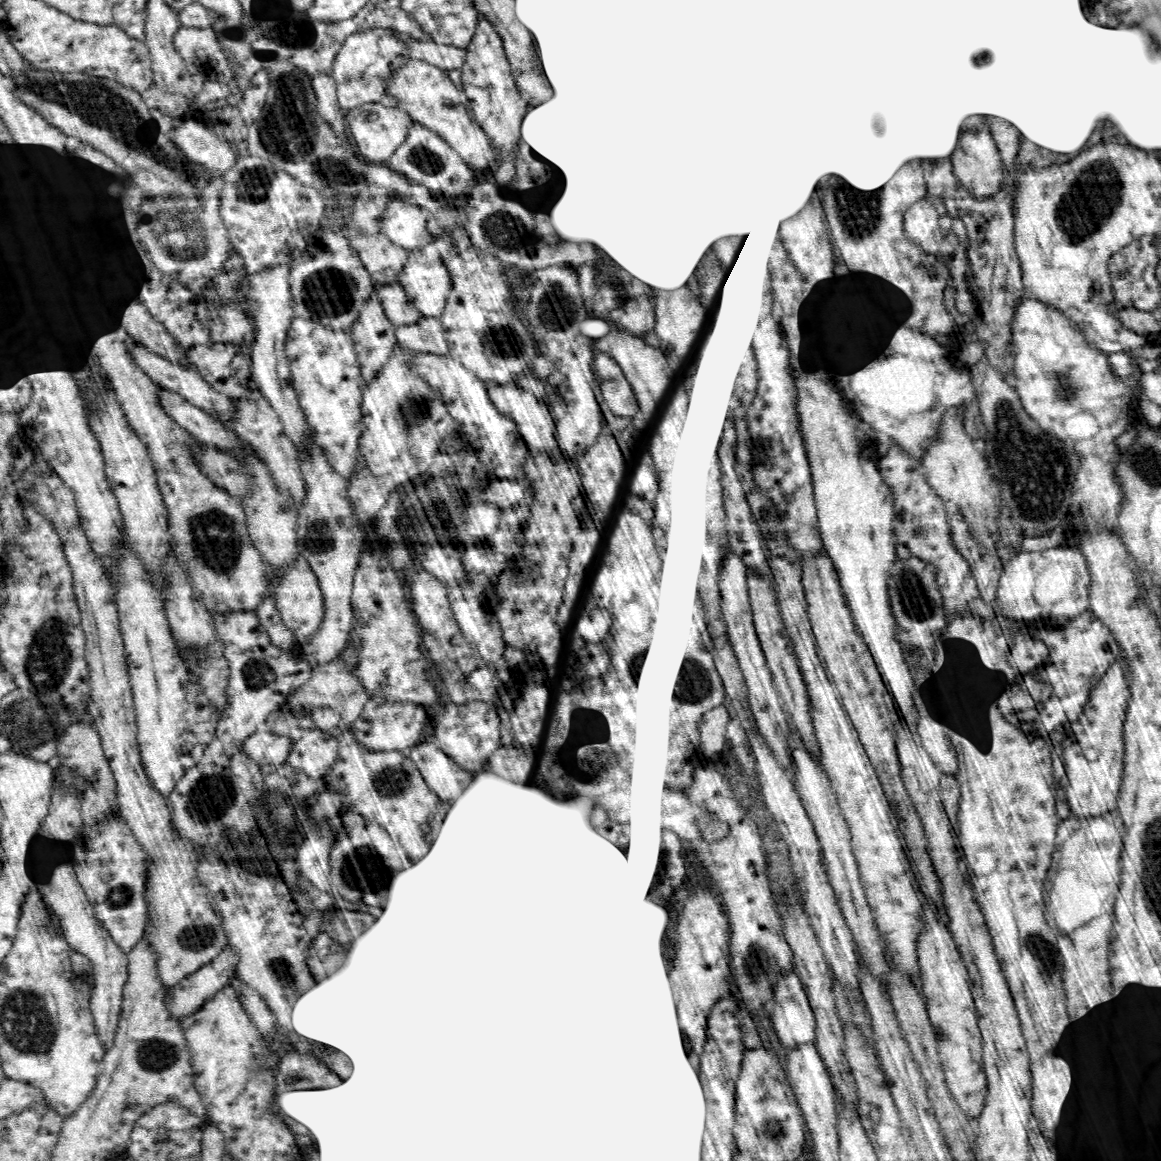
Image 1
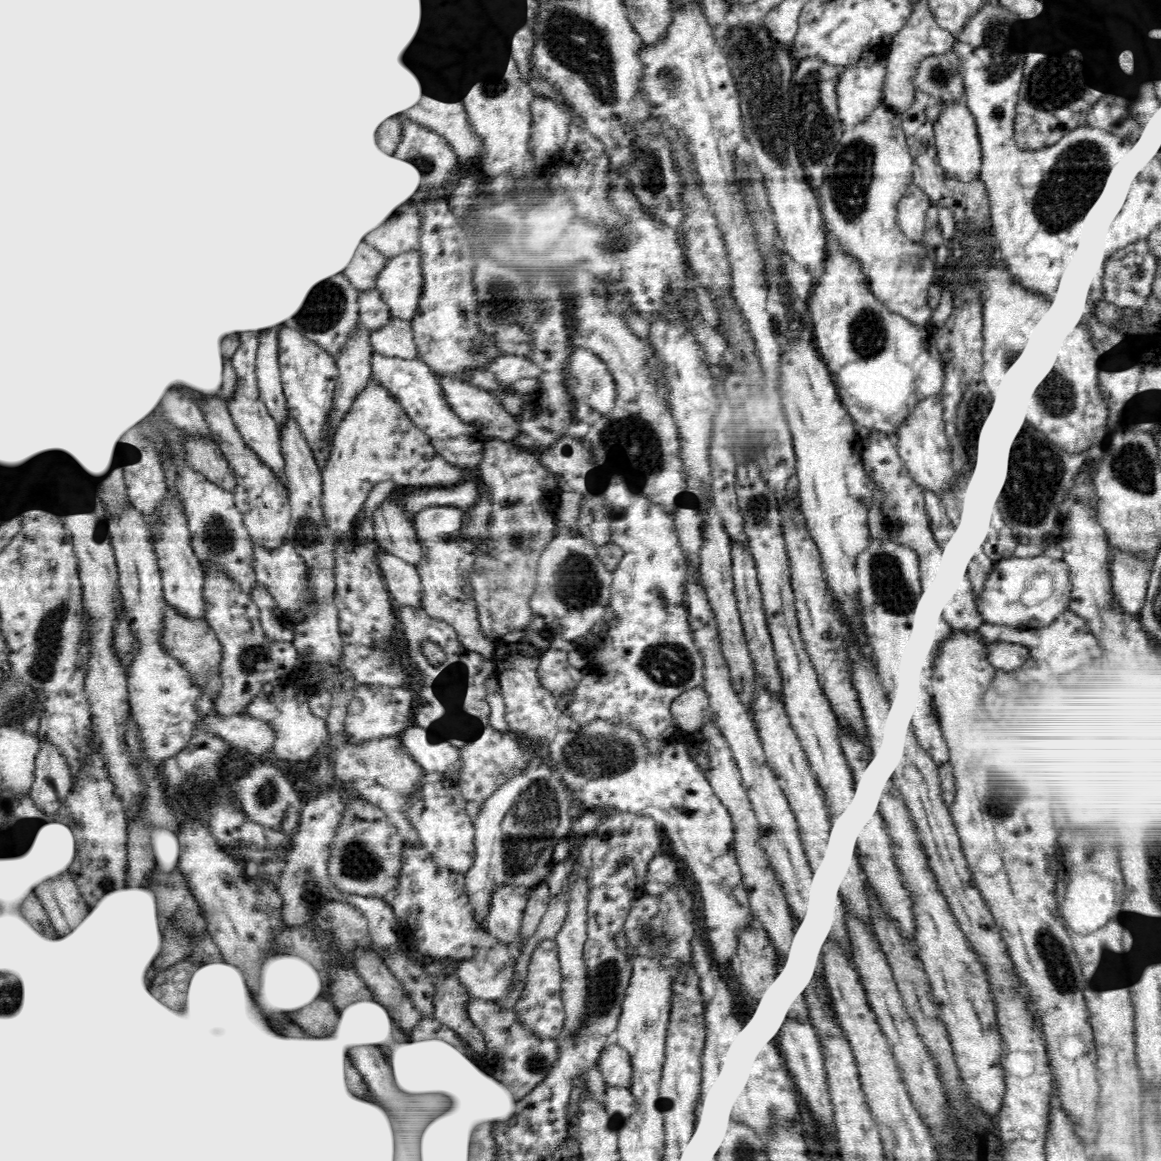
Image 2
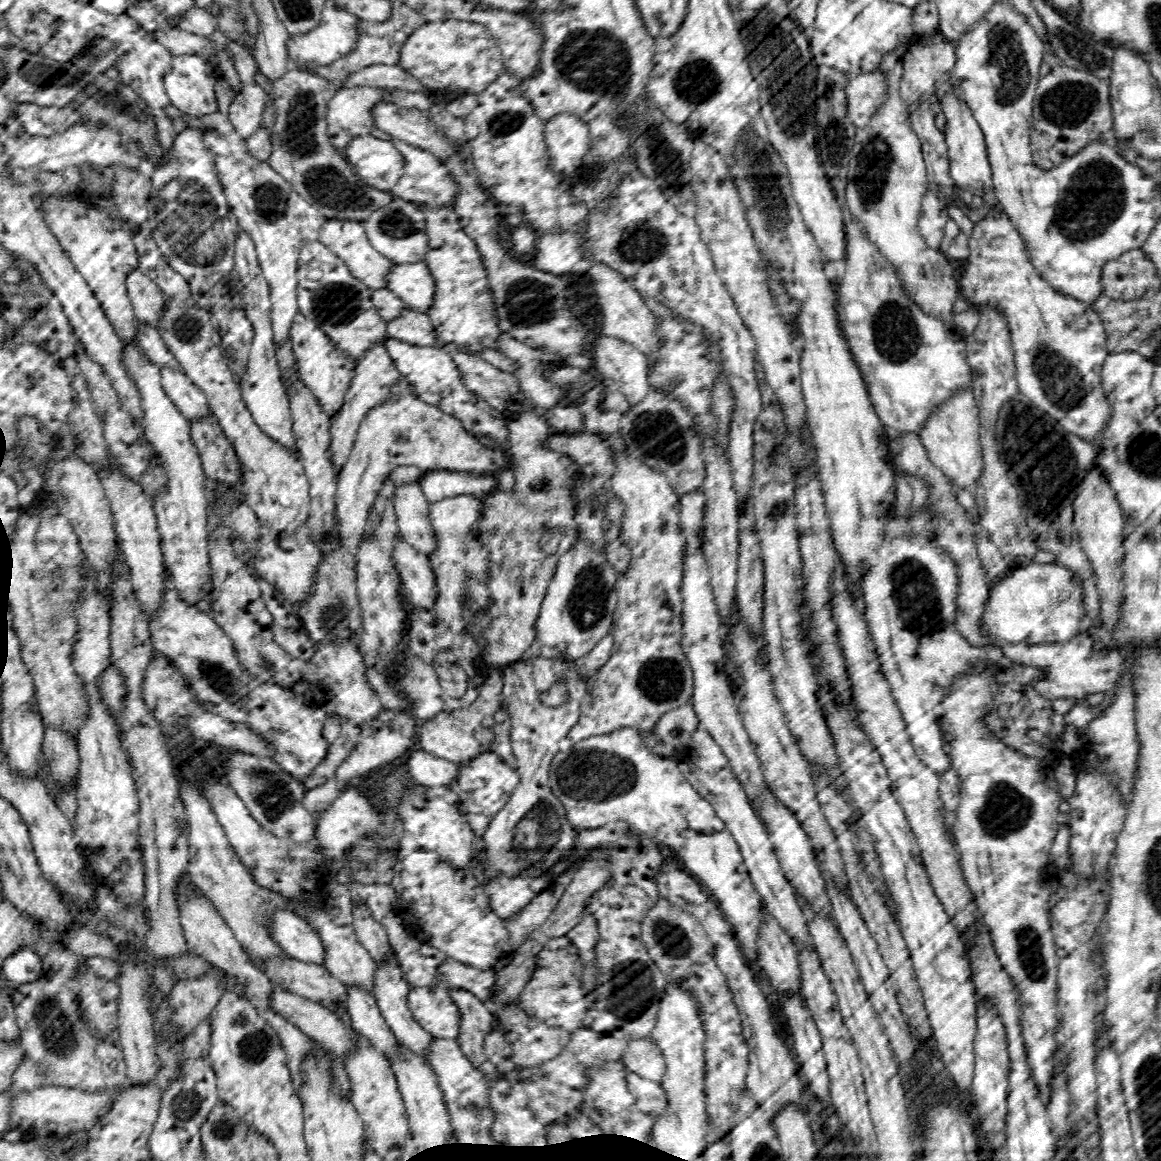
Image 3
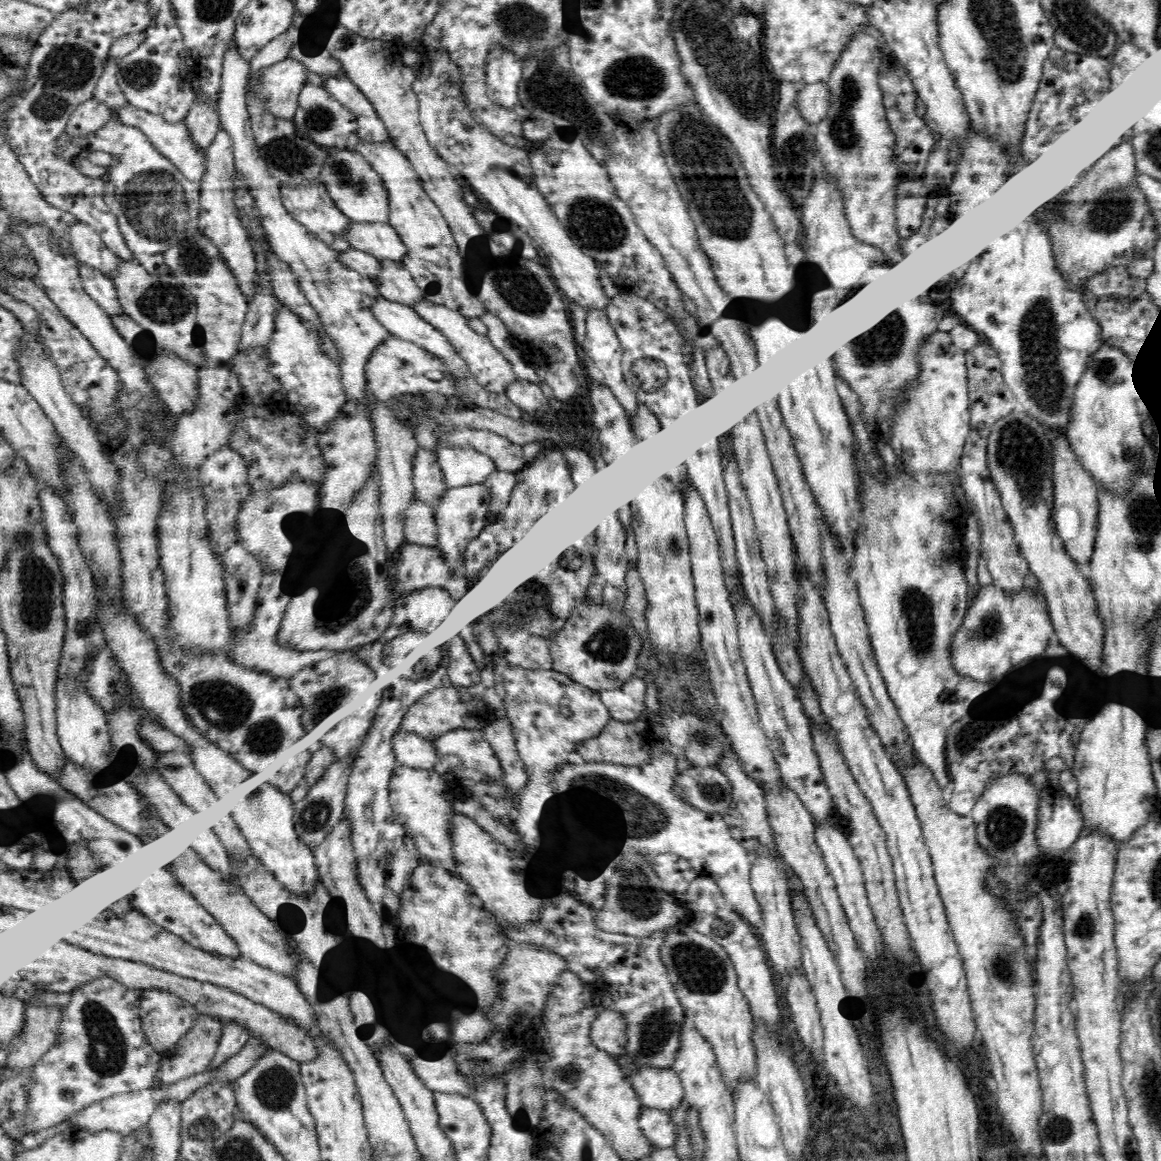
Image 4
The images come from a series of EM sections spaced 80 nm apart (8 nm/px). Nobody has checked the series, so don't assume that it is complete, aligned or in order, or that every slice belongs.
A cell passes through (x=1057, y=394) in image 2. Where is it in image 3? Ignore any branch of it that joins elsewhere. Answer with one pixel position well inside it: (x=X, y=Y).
(x=1059, y=344)

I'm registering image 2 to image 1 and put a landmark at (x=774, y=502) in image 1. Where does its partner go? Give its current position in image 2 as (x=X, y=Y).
(x=766, y=493)

